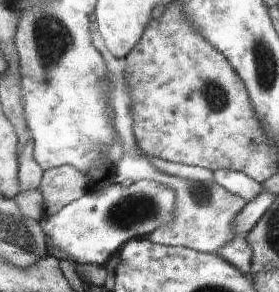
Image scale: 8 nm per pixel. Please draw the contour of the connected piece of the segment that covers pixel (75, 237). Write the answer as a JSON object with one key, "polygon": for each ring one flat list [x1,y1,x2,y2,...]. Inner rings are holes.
{"polygon":[[143,179,134,181,128,187,122,187,114,182,100,193,87,192,85,196,70,202,56,213,47,213,39,223,44,236,47,238,48,254,54,259,68,260,75,264,94,264,106,266,107,261,118,254,121,247,133,239,145,238,159,225,167,224,173,215,175,195,173,191,162,187,152,180]]}

